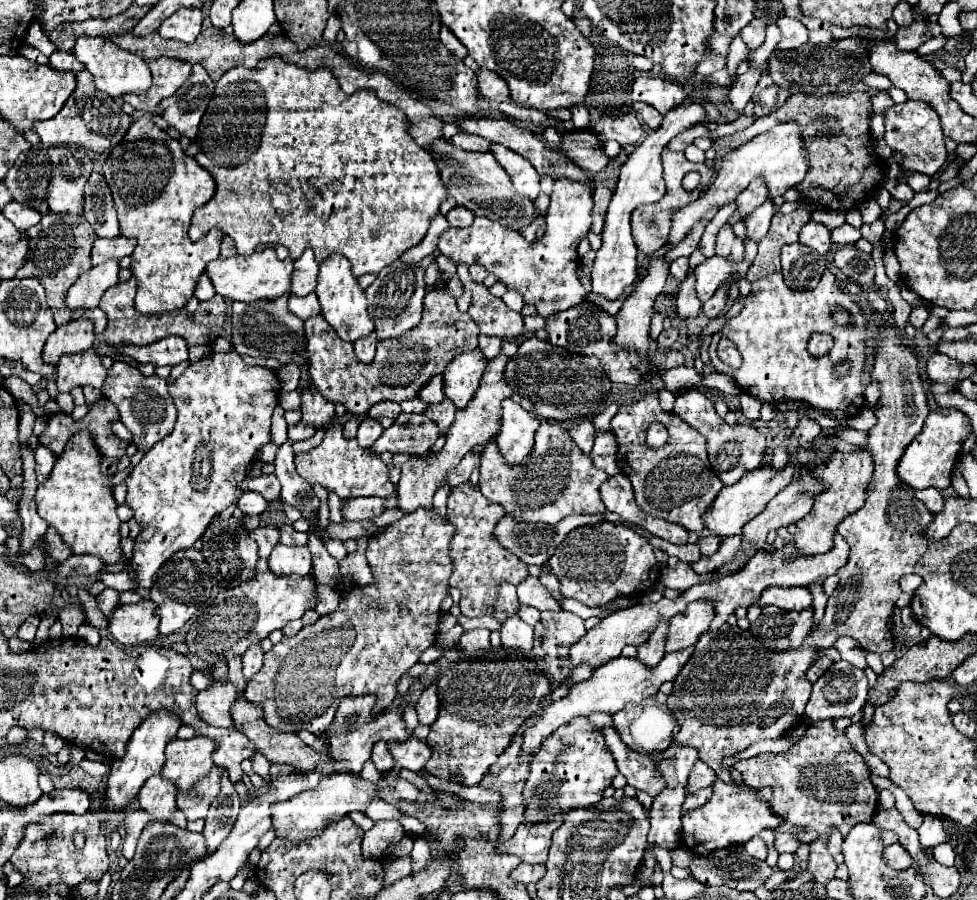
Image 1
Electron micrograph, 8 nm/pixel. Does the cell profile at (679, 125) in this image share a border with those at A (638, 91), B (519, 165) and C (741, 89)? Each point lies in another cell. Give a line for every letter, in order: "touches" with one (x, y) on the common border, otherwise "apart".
A: touches (675, 108)
B: apart
C: apart

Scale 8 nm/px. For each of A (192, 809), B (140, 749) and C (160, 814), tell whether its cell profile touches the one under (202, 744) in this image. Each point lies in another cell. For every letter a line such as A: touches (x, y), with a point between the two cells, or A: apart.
A: touches (197, 782)
B: touches (164, 754)
C: touches (169, 781)

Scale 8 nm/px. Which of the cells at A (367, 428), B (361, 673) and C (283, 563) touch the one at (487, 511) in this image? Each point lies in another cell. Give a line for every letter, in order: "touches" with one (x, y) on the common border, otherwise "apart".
A: apart
B: touches (448, 548)
C: apart

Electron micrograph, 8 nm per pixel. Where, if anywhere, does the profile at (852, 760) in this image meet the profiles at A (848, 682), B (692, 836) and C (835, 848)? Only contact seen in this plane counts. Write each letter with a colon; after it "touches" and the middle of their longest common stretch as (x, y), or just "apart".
A: touches (821, 720)
B: touches (775, 813)
C: touches (826, 843)

